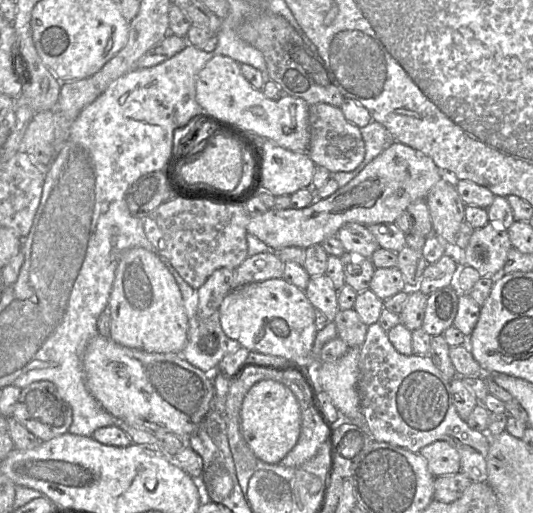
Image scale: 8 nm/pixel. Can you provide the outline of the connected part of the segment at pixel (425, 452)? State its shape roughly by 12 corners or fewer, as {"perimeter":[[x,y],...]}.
{"perimeter":[[446,441],[419,451],[434,477],[460,472],[458,451]]}

